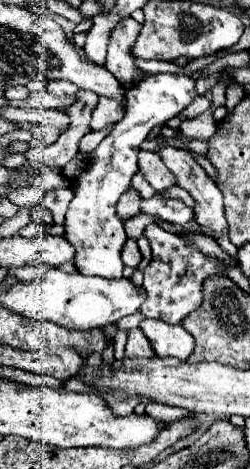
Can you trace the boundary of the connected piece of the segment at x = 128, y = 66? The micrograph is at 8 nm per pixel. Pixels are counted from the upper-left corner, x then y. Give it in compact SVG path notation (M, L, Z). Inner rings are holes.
M125 16L113 30L111 30L111 40L107 48L107 58L105 58L105 68L123 84L133 82L139 74L143 74L135 66L135 58L129 56L129 48L133 46L133 40L137 40L141 24L135 22L131 16Z

